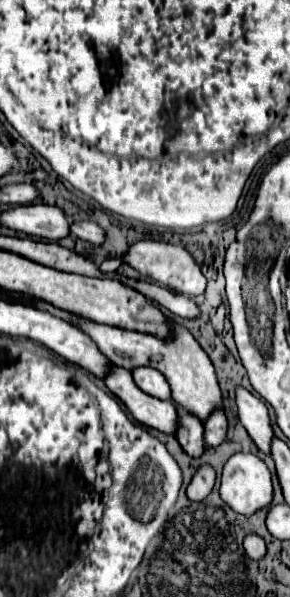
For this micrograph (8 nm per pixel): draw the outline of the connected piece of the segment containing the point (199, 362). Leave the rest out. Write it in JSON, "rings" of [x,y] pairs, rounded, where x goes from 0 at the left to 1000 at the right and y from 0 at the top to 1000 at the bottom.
{"rings":[[[124,506],[117,516],[172,519],[172,523],[186,523],[186,529],[200,529],[214,536],[228,533],[241,543],[262,543],[276,553],[290,553],[303,563],[317,563],[317,570],[338,576],[338,583],[414,616],[462,620],[476,613],[517,613],[517,616],[552,620],[572,630],[572,637],[593,650],[593,670],[628,687],[676,697],[690,707],[710,707],[738,687],[766,683],[766,657],[759,657],[745,623],[738,623],[738,613],[731,613],[717,593],[669,570],[669,563],[641,549],[614,546],[607,539],[593,539],[593,549],[614,553],[607,556],[614,570],[579,570],[579,576],[566,576],[566,570],[538,570],[531,563],[510,563],[510,559],[490,559],[490,556],[441,556],[441,553],[421,553],[421,549],[352,546],[352,543],[310,539],[310,536],[276,539],[276,536],[262,536],[262,529],[248,529],[248,526],[207,519],[207,516],[179,516],[159,506]]]}

